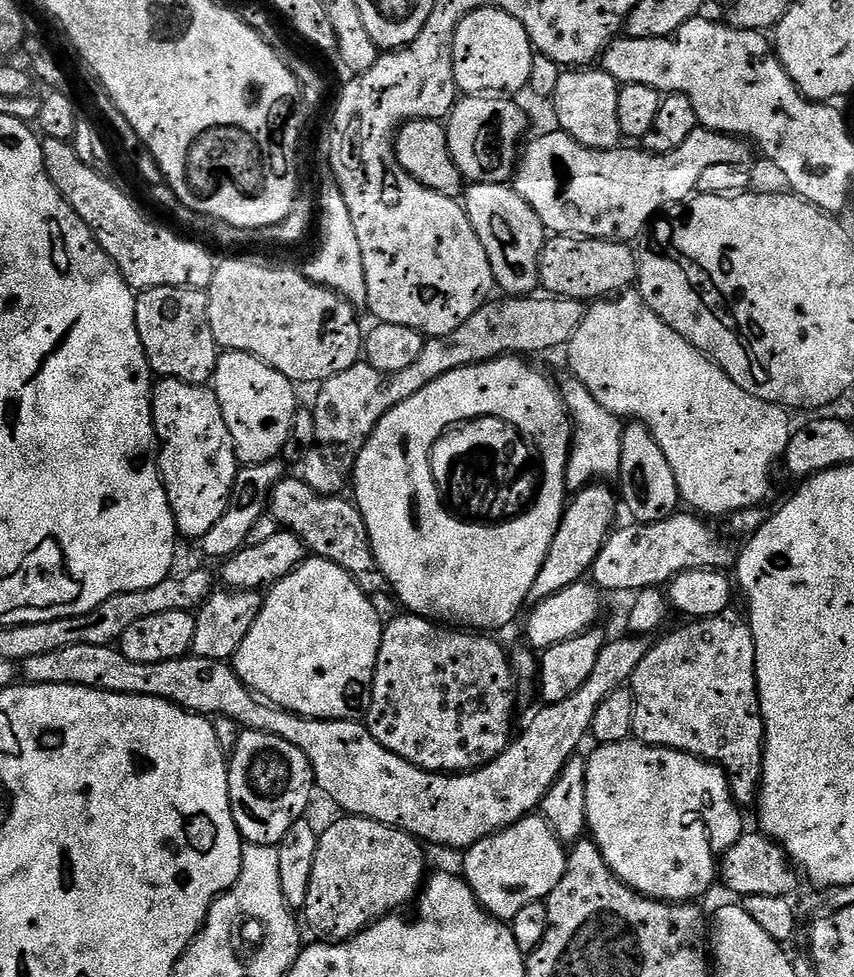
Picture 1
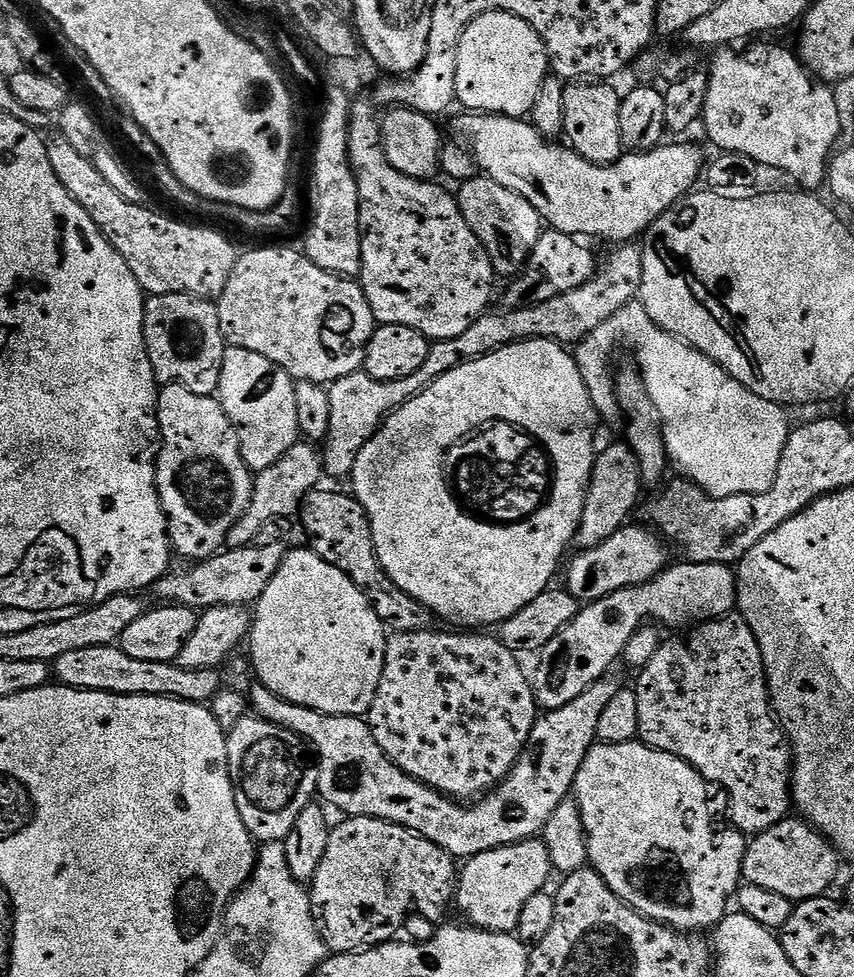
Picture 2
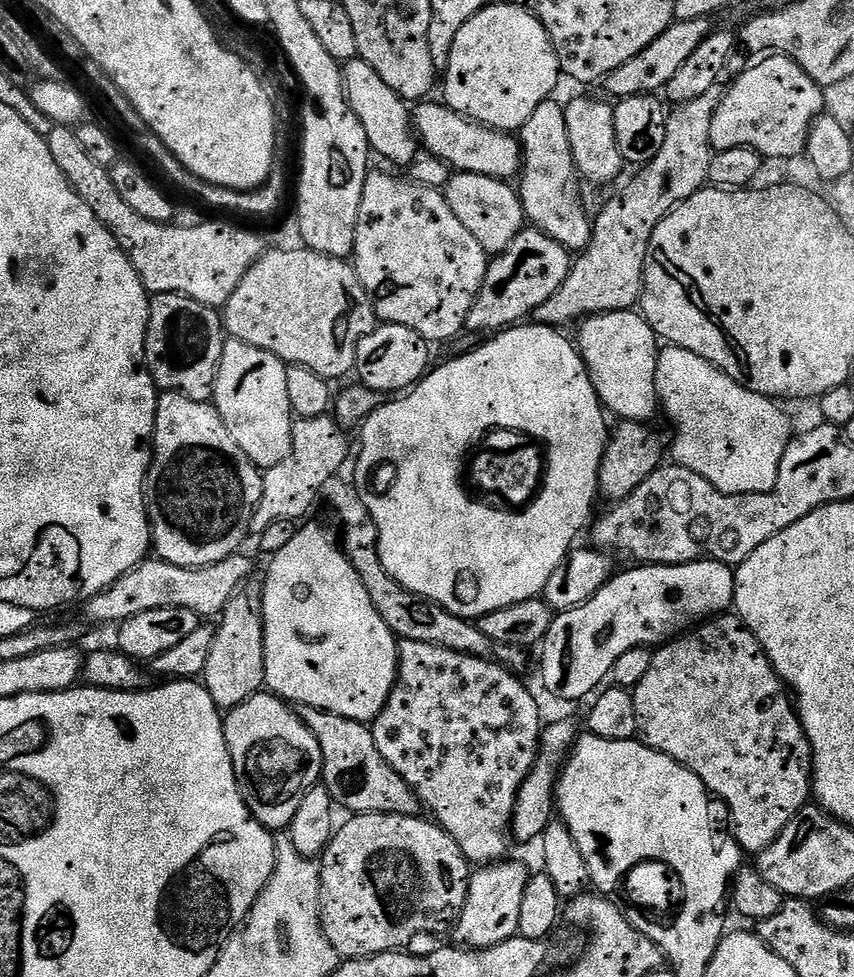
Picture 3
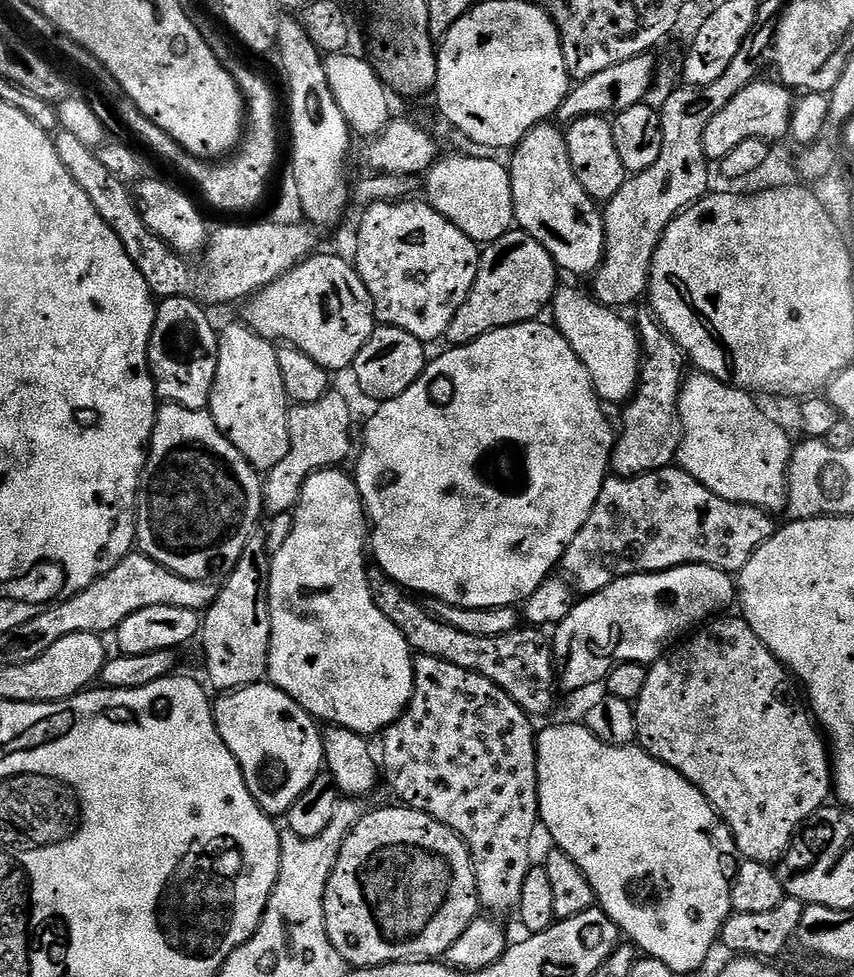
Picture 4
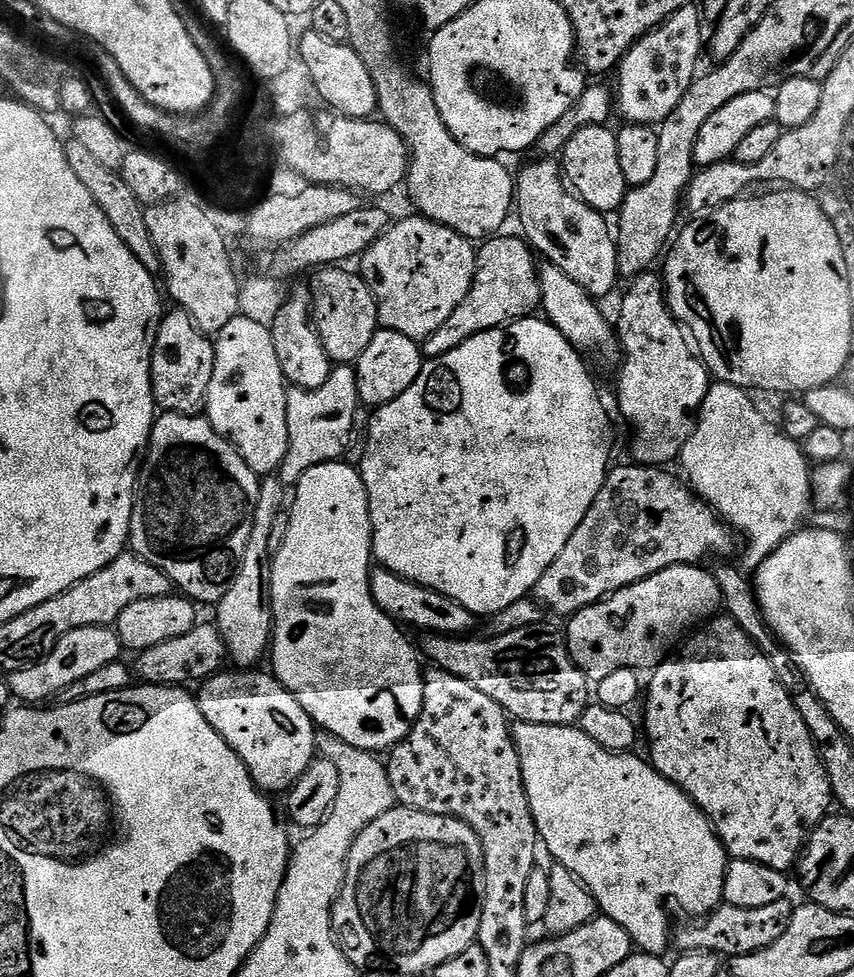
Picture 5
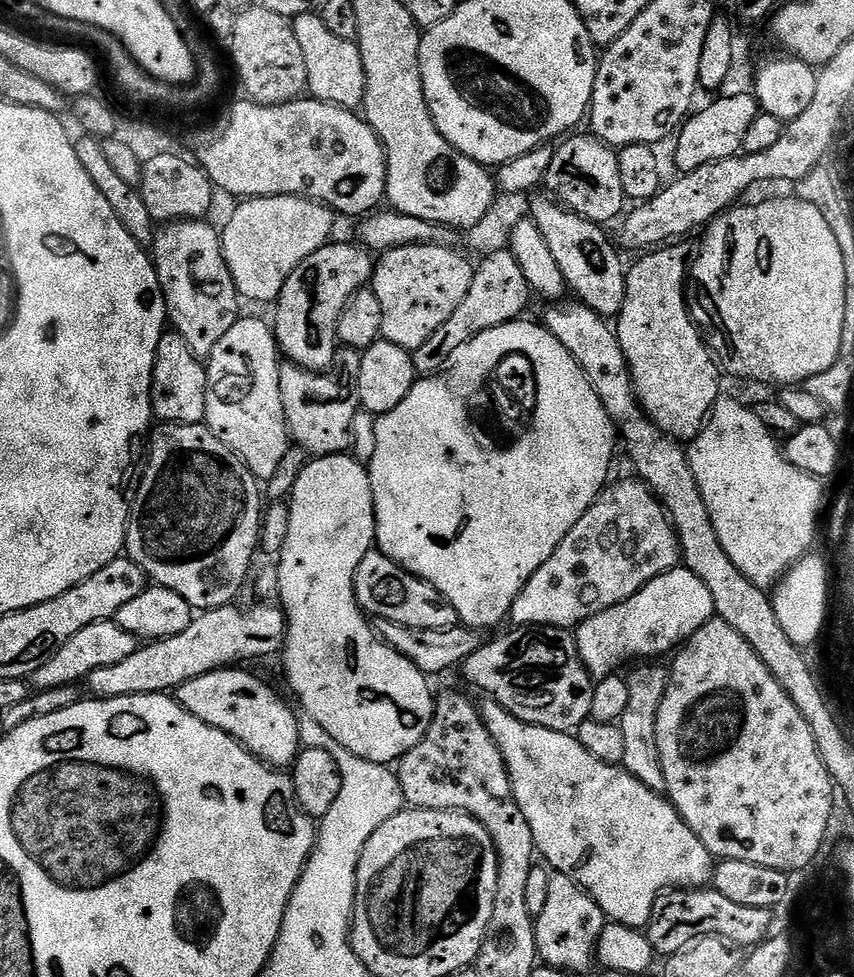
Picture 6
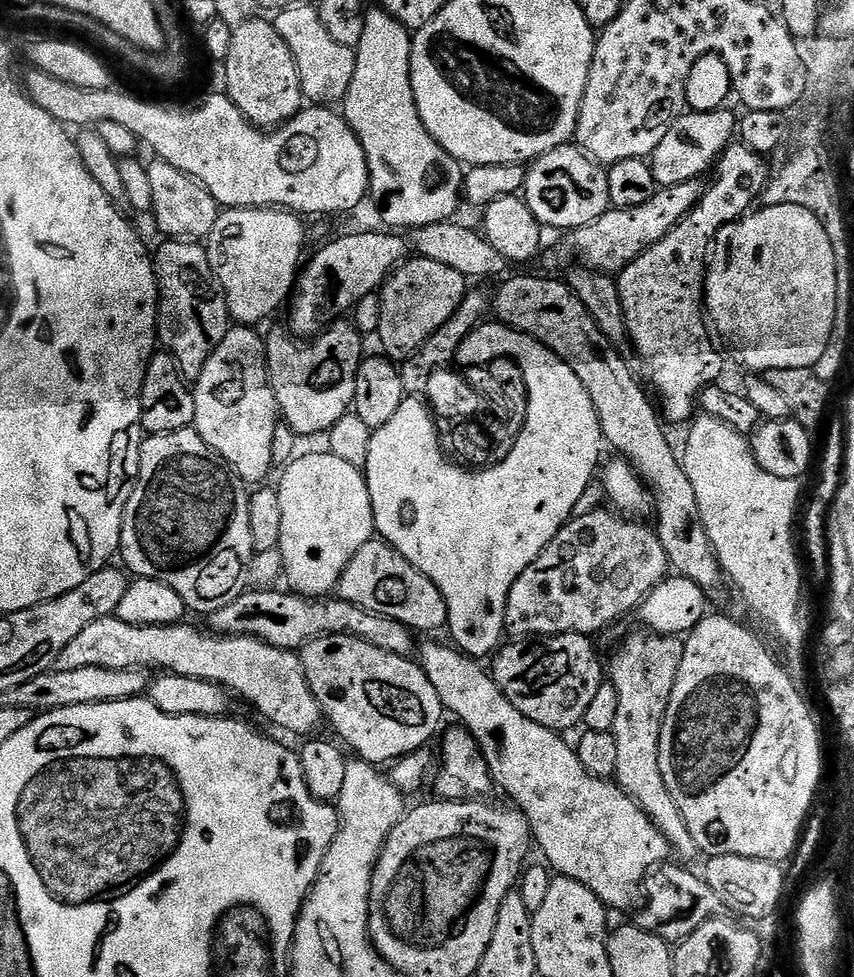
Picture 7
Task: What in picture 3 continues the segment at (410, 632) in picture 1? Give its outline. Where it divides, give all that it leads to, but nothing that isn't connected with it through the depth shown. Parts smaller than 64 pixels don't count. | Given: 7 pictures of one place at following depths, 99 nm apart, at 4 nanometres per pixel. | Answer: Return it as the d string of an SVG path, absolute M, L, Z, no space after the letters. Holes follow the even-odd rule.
M400 640L392 693L370 727L378 754L410 786L427 815L458 842L469 865L498 864L507 857L516 795L534 766L542 731L535 694L510 669L495 664L492 658Z

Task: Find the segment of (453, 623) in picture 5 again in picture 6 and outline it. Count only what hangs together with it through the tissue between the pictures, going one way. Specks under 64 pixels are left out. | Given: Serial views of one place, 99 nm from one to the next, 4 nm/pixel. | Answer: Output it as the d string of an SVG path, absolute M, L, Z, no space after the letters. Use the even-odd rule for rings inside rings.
M379 550L368 552L366 558L358 562L354 590L361 608L376 620L398 622L398 626L410 626L414 630L450 630L460 624L454 606L450 606L441 592L395 564Z

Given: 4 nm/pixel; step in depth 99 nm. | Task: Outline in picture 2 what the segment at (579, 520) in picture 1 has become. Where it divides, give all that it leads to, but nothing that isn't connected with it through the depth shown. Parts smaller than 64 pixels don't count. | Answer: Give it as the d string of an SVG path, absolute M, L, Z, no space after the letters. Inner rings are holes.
M620 442L620 444L610 445L605 452L603 449L597 455L592 467L592 477L586 494L586 506L582 510L575 543L580 544L581 549L593 548L606 542L610 534L625 527L629 523L628 515L635 510L636 503L640 500L640 491L642 491L642 485L638 458L629 444Z

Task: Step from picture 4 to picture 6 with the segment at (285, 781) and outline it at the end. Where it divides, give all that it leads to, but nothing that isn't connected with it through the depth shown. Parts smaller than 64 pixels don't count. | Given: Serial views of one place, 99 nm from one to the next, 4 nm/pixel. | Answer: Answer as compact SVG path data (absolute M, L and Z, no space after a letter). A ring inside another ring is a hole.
M233 666L230 668L219 668L210 674L202 674L202 678L190 678L190 682L182 682L174 693L174 698L194 718L230 734L251 756L257 756L260 761L273 768L287 769L295 764L297 756L300 755L300 722L297 713L292 713L292 708L267 684L248 672L243 672L243 667Z

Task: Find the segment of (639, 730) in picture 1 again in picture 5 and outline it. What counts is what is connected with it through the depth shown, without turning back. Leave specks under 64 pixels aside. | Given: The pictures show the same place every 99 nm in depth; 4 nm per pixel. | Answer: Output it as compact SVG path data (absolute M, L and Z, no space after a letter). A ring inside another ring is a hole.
M720 614L709 619L695 634L689 635L679 645L678 651L657 666L651 676L652 681L649 684L647 681L646 699L643 701L645 704L642 728L643 731L644 728L648 731L647 755L652 767L659 770L667 780L678 785L703 810L708 821L712 823L712 829L716 831L716 837L724 844L731 859L762 862L762 866L770 866L782 873L787 873L788 868L795 869L812 831L829 815L831 808L828 807L833 807L834 797L830 778L826 774L824 763L820 760L816 743L812 740L810 730L806 730L806 722L802 722L802 714L798 714L798 710L792 704L793 693L784 689L784 684L780 681L783 680L781 673L774 670L767 654L749 638L742 626L738 626L738 622L734 622L726 614Z

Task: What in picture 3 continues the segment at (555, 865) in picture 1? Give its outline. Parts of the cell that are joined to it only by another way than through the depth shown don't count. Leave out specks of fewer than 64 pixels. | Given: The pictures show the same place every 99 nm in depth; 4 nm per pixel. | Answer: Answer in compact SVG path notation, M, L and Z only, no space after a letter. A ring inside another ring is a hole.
M508 863L480 866L469 875L468 893L462 906L460 921L450 932L457 945L469 950L493 948L517 935L522 894L526 894L530 872L520 864Z

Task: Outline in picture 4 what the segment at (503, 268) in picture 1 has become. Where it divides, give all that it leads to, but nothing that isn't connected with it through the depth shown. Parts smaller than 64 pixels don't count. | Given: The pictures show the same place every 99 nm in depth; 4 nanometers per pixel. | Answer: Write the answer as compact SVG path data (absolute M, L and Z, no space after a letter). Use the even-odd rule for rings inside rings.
M444 156L428 169L422 184L427 203L438 210L458 230L481 246L493 244L514 228L514 206L510 174L505 165L484 156Z

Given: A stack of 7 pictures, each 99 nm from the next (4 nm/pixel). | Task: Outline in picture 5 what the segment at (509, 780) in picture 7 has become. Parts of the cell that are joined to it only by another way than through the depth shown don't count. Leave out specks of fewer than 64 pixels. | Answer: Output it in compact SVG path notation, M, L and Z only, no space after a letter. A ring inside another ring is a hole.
M523 722L517 723L512 729L512 736L516 740L516 749L518 750L518 758L520 759L520 765L522 766L522 778L524 779L524 785L526 786L526 794L528 795L528 801L530 802L530 810L532 811L532 817L536 823L536 834L541 845L544 844L548 847L548 852L553 857L551 858L555 863L566 866L566 870L570 870L576 877L581 880L585 886L590 890L590 894L596 900L597 909L603 915L609 916L614 922L618 922L618 926L622 926L622 930L626 930L626 934L630 934L633 945L641 952L651 952L653 954L664 954L667 948L670 948L670 941L674 936L674 923L672 924L672 912L685 912L685 917L688 918L703 918L712 912L716 908L719 908L724 899L724 879L726 878L726 870L728 869L729 855L724 848L724 844L716 837L716 831L712 829L712 823L706 818L706 814L699 808L696 803L685 794L681 788L674 782L662 775L656 768L652 767L651 763L643 755L636 756L632 752L611 752L606 750L602 746L598 746L598 742L594 742L594 738L590 738L590 734L586 734L578 726L571 724L525 724Z

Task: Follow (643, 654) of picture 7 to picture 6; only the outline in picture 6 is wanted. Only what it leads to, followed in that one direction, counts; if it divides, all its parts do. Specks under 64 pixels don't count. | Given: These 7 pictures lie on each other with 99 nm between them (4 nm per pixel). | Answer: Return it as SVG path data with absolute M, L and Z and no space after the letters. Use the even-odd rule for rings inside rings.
M644 662L633 667L632 673L627 673L626 679L630 690L630 698L622 718L618 721L622 730L622 739L626 749L622 758L622 767L638 782L645 784L650 790L664 792L664 775L662 762L658 754L658 706L662 706L662 698L666 694L669 669L659 668L659 663ZM636 668L636 669L635 669Z

